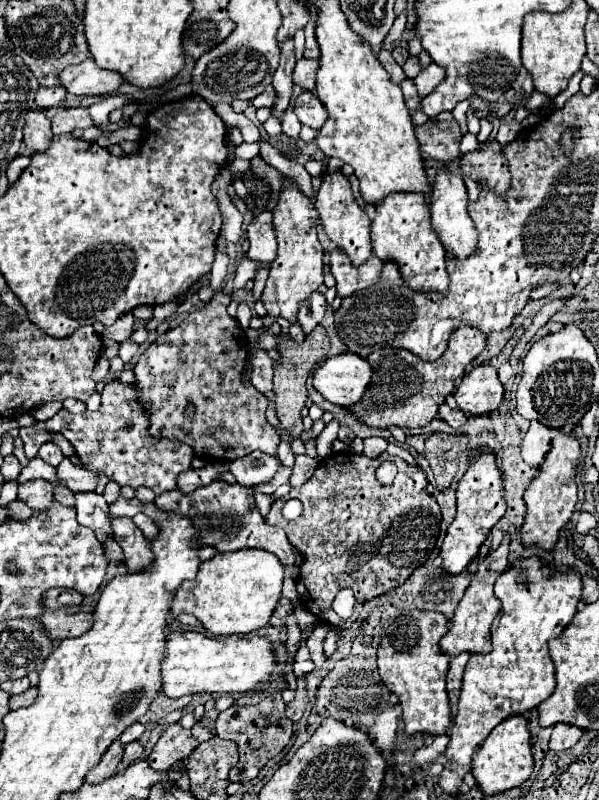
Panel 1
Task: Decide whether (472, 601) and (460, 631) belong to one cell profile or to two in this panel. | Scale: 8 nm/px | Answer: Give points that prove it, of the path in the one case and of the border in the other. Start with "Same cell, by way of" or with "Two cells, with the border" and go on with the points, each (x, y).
Same cell, by way of (462, 621)

